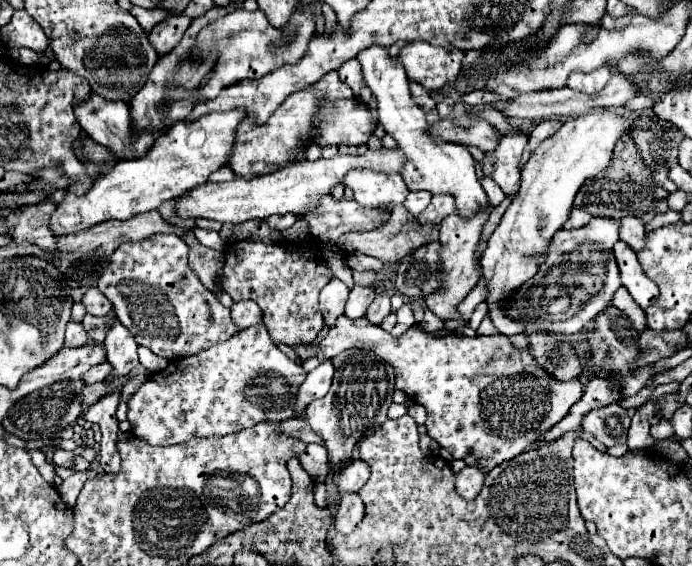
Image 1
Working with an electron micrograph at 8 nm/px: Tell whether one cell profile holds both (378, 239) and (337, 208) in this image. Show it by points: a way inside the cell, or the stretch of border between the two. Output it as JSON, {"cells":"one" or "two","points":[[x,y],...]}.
{"cells":"two","points":[[334,246],[338,239],[346,233],[366,232],[382,228],[382,225],[389,221],[390,213]]}

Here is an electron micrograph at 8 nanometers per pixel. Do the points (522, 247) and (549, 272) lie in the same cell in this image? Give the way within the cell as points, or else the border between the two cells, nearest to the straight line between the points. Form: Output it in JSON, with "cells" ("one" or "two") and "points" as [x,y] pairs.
{"cells":"two","points":[[523,286],[524,283],[527,283],[539,271],[539,266],[543,265],[548,249],[550,248],[550,245],[553,243],[553,238]]}

